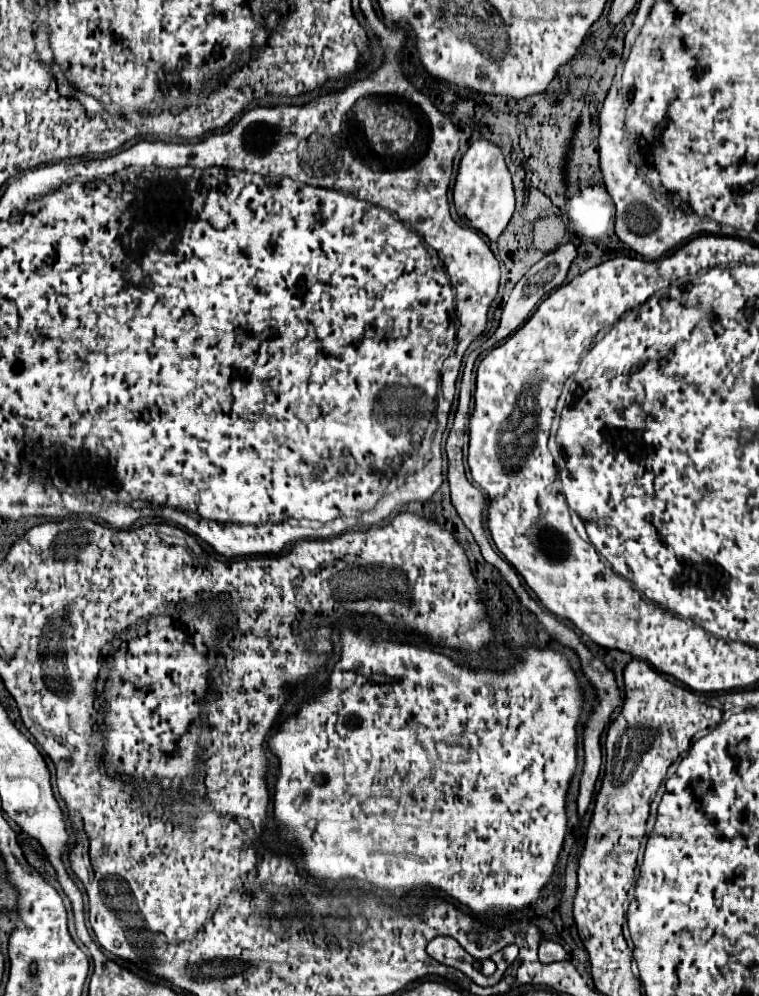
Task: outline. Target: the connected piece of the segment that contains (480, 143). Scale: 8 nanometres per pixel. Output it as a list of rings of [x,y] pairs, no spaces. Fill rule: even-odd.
[[[485,138],[475,140],[469,150],[463,154],[457,182],[453,190],[453,202],[457,214],[467,220],[467,224],[479,232],[483,232],[489,240],[497,240],[505,226],[509,224],[515,210],[515,194],[509,168],[505,164],[505,156],[501,148]]]

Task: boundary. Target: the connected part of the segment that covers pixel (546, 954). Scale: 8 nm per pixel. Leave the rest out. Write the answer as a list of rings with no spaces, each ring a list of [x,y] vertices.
[[[545,940],[545,942],[541,942],[541,946],[539,946],[539,960],[541,960],[543,964],[551,964],[551,962],[565,960],[565,956],[567,956],[567,954],[565,954],[563,946],[557,944],[557,942]]]

